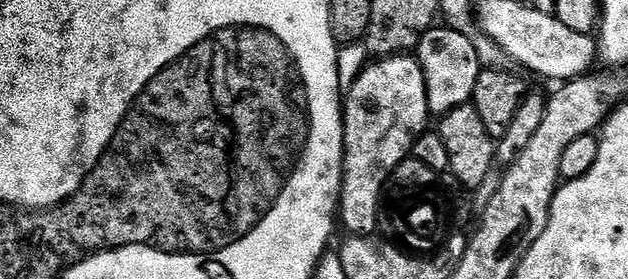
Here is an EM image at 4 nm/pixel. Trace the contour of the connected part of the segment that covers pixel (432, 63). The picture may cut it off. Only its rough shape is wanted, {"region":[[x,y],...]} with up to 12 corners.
{"region":[[452,25],[415,52],[433,117],[470,102],[483,70],[476,42]]}

